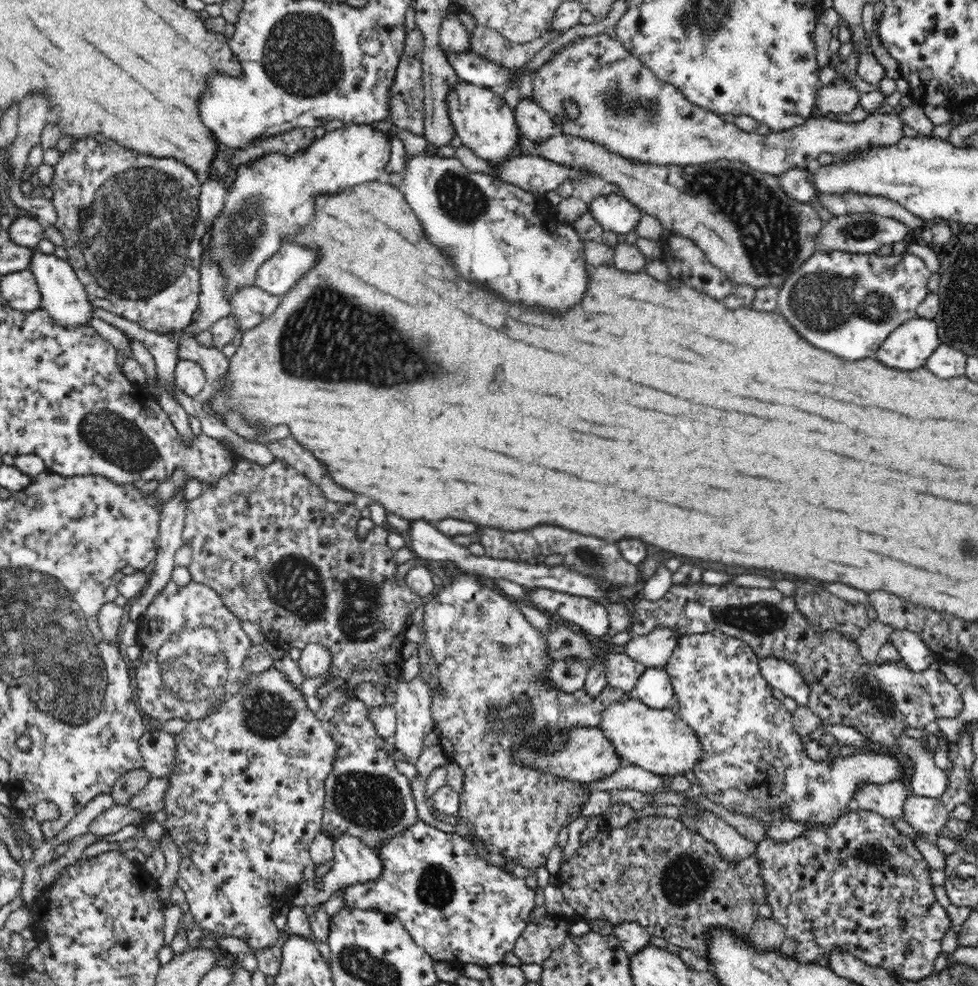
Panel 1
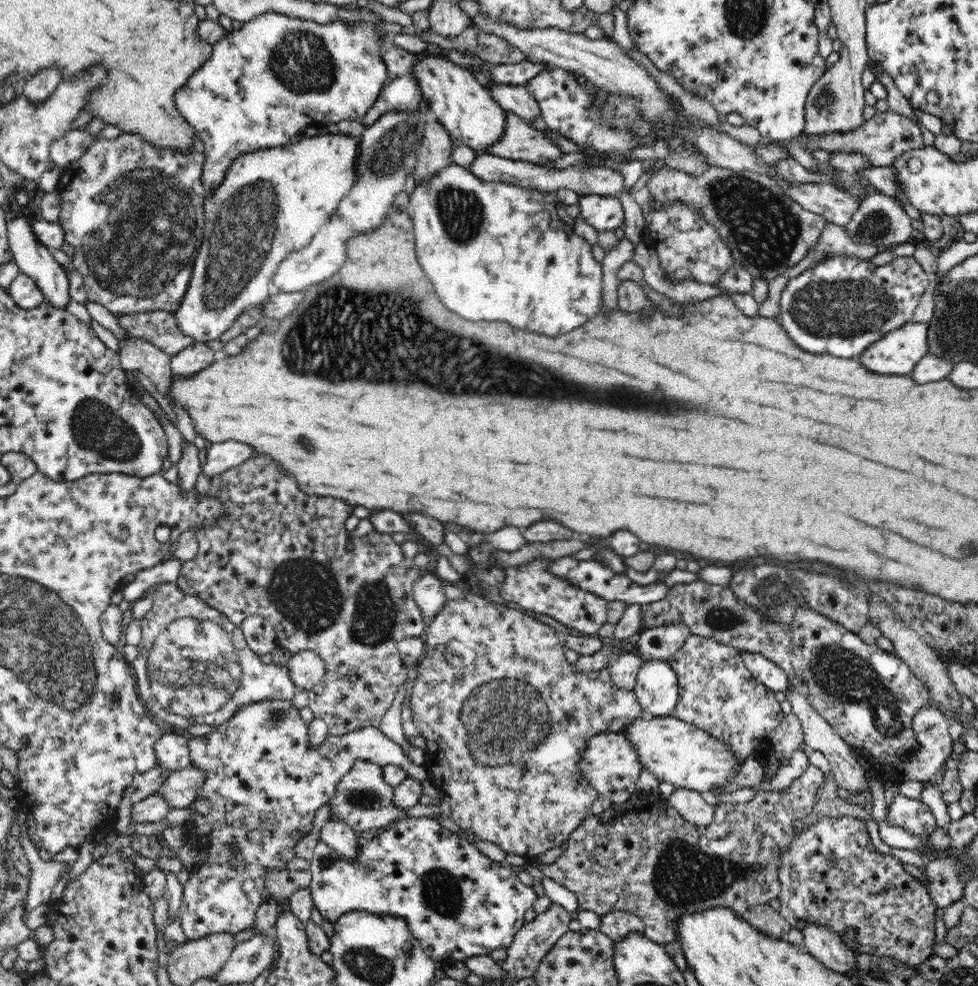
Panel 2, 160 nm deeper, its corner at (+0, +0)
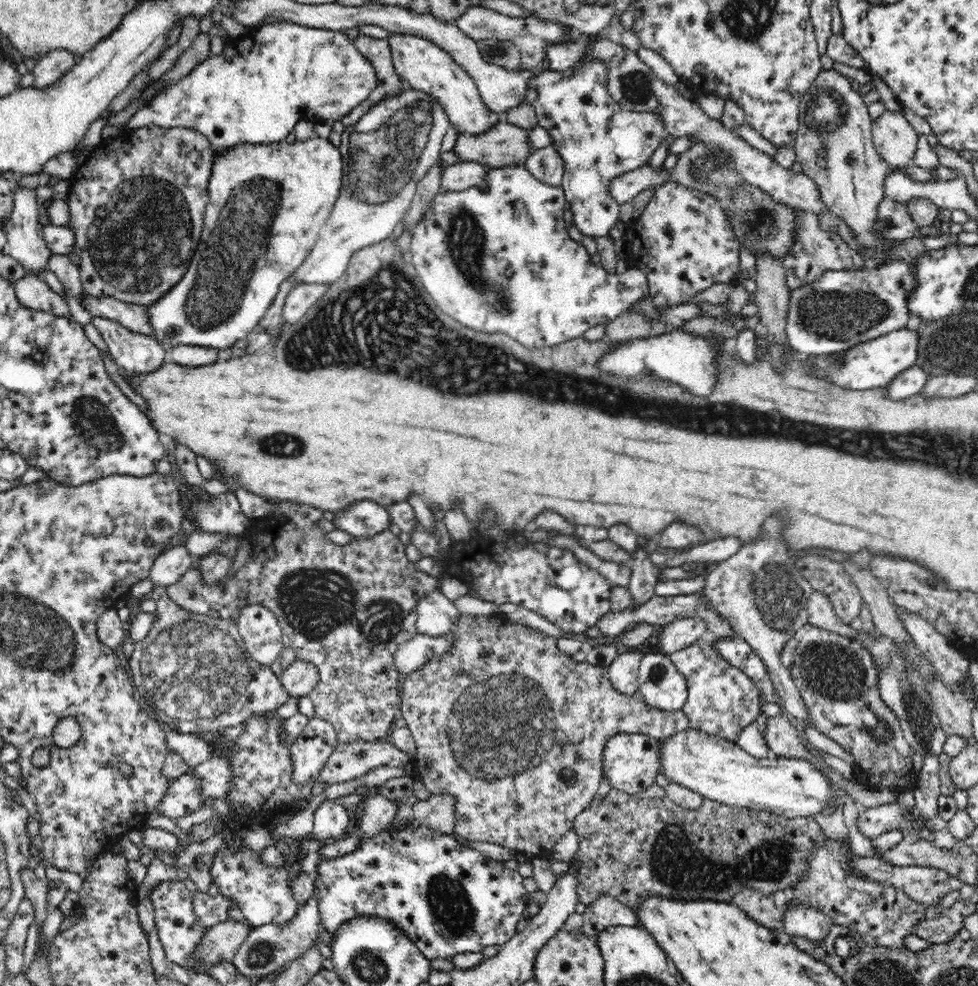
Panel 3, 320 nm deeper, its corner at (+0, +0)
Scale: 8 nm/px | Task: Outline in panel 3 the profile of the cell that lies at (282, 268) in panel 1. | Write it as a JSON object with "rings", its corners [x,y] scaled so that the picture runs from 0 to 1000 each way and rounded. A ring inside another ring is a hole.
{"rings":[[[416,85],[409,92],[393,97],[367,124],[354,128],[348,135],[346,148],[352,172],[348,198],[328,230],[319,256],[297,281],[305,287],[338,288],[352,278],[363,256],[399,242],[403,231],[411,225],[414,215],[419,211],[427,187],[448,164],[452,142],[461,127],[458,115],[448,100]]]}

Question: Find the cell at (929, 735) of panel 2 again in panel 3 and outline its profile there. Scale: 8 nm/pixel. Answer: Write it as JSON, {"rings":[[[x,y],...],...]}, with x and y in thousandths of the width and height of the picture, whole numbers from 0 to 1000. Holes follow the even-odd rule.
{"rings":[[[878,629],[872,635],[874,642],[867,646],[867,648],[879,652],[892,664],[898,680],[897,688],[900,709],[916,725],[925,749],[942,767],[947,765],[947,763],[957,766],[963,764],[963,757],[965,757],[968,744],[963,739],[956,719],[956,713],[953,710],[952,704],[948,701],[948,694],[950,692],[962,690],[959,680],[955,678],[955,674],[947,666],[943,665],[941,659],[936,655],[930,646],[928,649],[914,651],[901,641],[897,641],[896,637],[894,637],[894,643],[882,639]]]}

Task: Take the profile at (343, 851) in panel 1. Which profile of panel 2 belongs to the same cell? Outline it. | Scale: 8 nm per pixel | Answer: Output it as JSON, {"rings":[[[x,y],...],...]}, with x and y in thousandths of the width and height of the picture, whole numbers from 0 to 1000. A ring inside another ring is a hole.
{"rings":[[[338,827],[327,842],[327,852],[332,854],[346,868],[360,872],[364,870],[369,848],[364,846],[350,830]]]}

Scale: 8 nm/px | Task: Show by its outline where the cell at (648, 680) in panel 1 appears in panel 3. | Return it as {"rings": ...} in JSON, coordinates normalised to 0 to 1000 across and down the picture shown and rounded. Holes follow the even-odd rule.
{"rings":[[[658,660],[653,677],[653,700],[658,710],[675,720],[697,721],[703,710],[702,691],[677,661]]]}

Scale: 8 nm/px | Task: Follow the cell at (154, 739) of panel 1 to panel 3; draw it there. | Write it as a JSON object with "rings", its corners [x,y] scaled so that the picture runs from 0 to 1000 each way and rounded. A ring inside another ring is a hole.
{"rings":[[[173,741],[170,743],[170,753],[172,761],[184,765],[195,778],[211,773],[217,767],[214,747],[204,743]]]}

